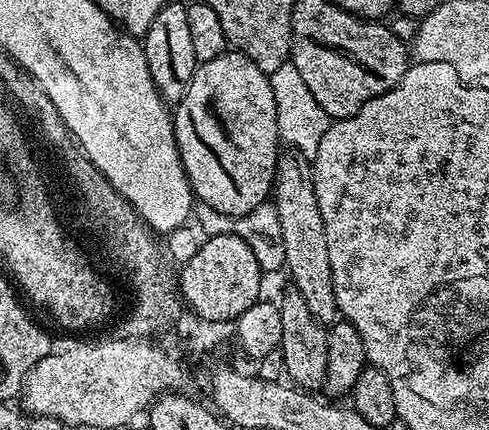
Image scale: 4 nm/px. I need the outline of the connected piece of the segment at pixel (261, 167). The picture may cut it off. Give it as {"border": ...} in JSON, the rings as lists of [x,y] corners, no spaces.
{"border":[[[229,49],[214,56],[214,60],[199,63],[182,100],[175,103],[172,123],[188,183],[199,201],[235,218],[249,214],[269,201],[276,181],[276,162],[282,153],[282,143],[278,132],[278,108],[274,108],[272,79],[262,72],[262,68],[258,68],[258,64],[254,64],[254,60],[238,50]]]}

